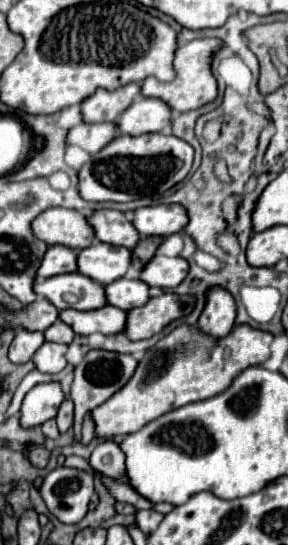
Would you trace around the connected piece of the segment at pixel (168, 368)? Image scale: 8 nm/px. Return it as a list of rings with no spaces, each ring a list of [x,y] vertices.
[[[188,325],[176,327],[150,351],[146,351],[128,385],[92,411],[96,421],[96,435],[104,439],[128,435],[172,409],[222,393],[230,387],[232,379],[240,371],[252,365],[262,365],[270,357],[272,339],[272,333],[254,329],[250,325],[234,327],[226,339],[214,339],[208,333]]]

